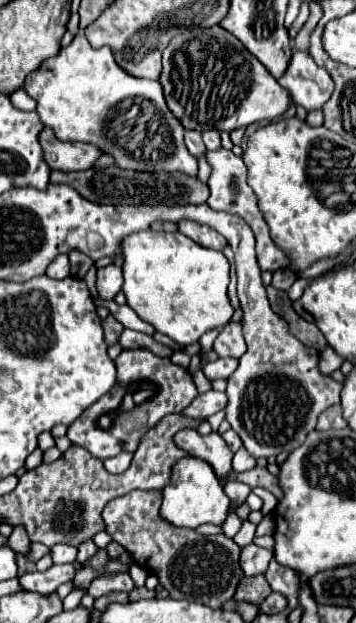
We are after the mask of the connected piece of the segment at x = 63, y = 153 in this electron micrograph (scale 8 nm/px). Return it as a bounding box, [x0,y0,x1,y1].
[40,127,102,171]

